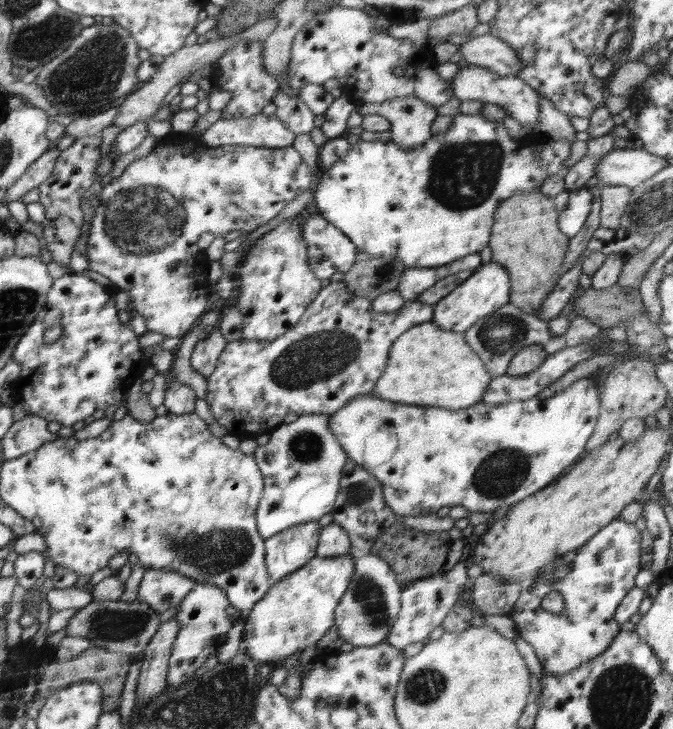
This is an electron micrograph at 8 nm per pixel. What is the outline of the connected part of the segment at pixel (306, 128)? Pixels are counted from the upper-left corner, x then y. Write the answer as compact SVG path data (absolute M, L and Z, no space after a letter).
M280 90L278 94L274 94L272 103L276 105L275 115L293 133L310 135L316 128L314 124L316 115L302 102L302 99L289 96Z

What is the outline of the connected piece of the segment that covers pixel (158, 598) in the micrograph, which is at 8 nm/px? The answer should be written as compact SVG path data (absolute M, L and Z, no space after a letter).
M148 570L139 588L138 600L150 604L156 612L164 614L170 608L181 606L197 584L196 580L180 572Z

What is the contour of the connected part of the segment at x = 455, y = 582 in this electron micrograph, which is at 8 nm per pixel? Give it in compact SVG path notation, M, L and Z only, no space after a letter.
M459 561L448 572L418 579L406 585L400 595L400 612L396 615L394 626L384 642L402 650L410 644L424 642L424 638L428 639L430 632L436 626L440 626L452 607L456 606L464 582L466 582L466 566L464 562Z

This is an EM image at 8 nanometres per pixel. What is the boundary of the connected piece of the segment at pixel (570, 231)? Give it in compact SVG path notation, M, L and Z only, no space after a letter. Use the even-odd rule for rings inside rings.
M585 187L569 193L566 208L560 212L559 216L560 230L564 236L571 239L582 230L592 210L592 200L594 200L594 194Z

